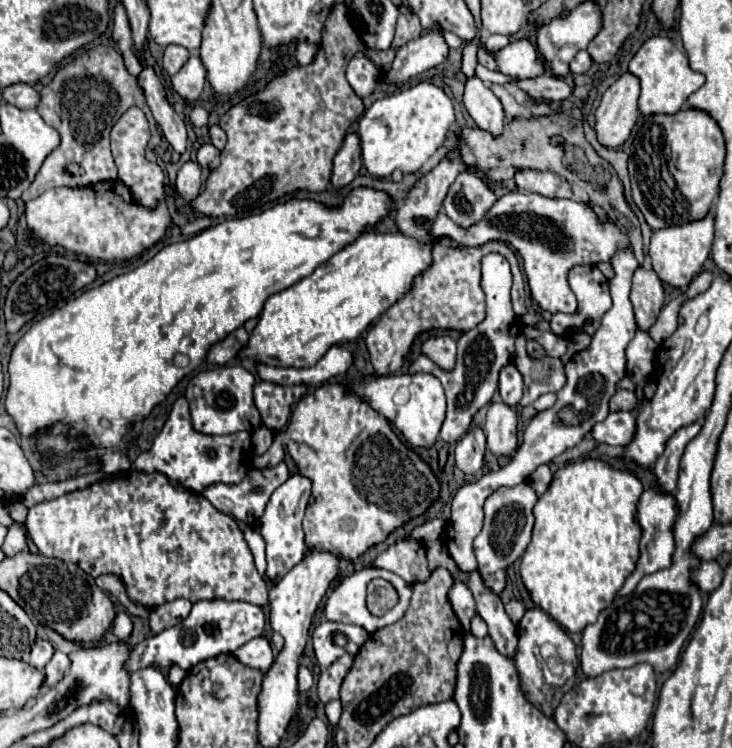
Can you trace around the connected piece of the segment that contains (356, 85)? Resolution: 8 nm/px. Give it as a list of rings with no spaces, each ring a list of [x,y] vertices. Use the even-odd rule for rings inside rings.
[[[358,52],[350,62],[348,62],[348,70],[346,70],[346,78],[350,82],[350,86],[354,88],[354,92],[364,98],[368,94],[372,94],[376,82],[378,82],[378,68],[374,66],[374,62],[364,54]]]

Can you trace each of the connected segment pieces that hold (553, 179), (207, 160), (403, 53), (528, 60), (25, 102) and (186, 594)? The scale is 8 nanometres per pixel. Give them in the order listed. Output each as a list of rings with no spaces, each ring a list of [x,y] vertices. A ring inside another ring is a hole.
[[[518,170],[516,184],[524,192],[538,192],[546,198],[572,198],[572,186],[554,172]]]
[[[204,144],[198,150],[198,164],[202,168],[208,168],[208,170],[218,168],[218,164],[220,164],[220,150],[216,150],[212,144]]]
[[[426,32],[416,40],[400,46],[396,50],[394,62],[388,72],[382,72],[382,80],[388,84],[400,84],[408,78],[418,76],[438,64],[448,56],[448,44],[442,40],[440,32]]]
[[[528,40],[510,42],[506,48],[494,52],[498,70],[514,78],[534,78],[544,74],[544,66]]]
[[[14,84],[2,90],[4,100],[8,100],[16,108],[36,110],[40,104],[40,94],[32,84]]]
[[[118,472],[88,488],[36,504],[28,512],[26,528],[40,554],[74,562],[94,578],[100,574],[120,576],[128,596],[146,608],[156,608],[176,598],[186,598],[190,602],[224,598],[258,606],[268,604],[268,586],[256,572],[252,552],[236,520],[218,512],[202,494],[190,492],[180,484],[174,486],[160,472]]]

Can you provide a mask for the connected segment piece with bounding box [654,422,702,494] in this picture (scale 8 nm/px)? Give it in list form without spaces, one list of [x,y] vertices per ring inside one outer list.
[[[700,422],[688,424],[686,428],[680,428],[678,432],[674,432],[674,436],[666,442],[664,454],[656,460],[656,466],[654,466],[654,474],[656,474],[658,486],[660,486],[664,492],[670,492],[670,494],[672,494],[672,492],[676,490],[678,466],[680,466],[684,448],[686,448],[686,444],[700,432],[700,428],[702,428]]]

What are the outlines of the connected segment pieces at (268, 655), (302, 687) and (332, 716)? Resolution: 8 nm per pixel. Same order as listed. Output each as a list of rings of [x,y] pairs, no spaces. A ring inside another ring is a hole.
[[[258,636],[250,642],[246,642],[244,646],[240,646],[234,656],[250,666],[250,668],[258,668],[258,670],[268,670],[274,662],[274,652],[272,652],[272,646],[270,646],[270,640],[266,636]]]
[[[300,664],[300,668],[298,668],[298,690],[300,692],[306,692],[306,690],[310,690],[310,686],[312,686],[312,672],[304,666],[304,664]]]
[[[334,700],[334,702],[328,702],[328,704],[326,704],[326,716],[328,716],[328,722],[330,722],[332,726],[336,726],[336,724],[338,724],[340,714],[342,714],[342,706],[340,706],[340,702],[338,702],[338,700]]]

